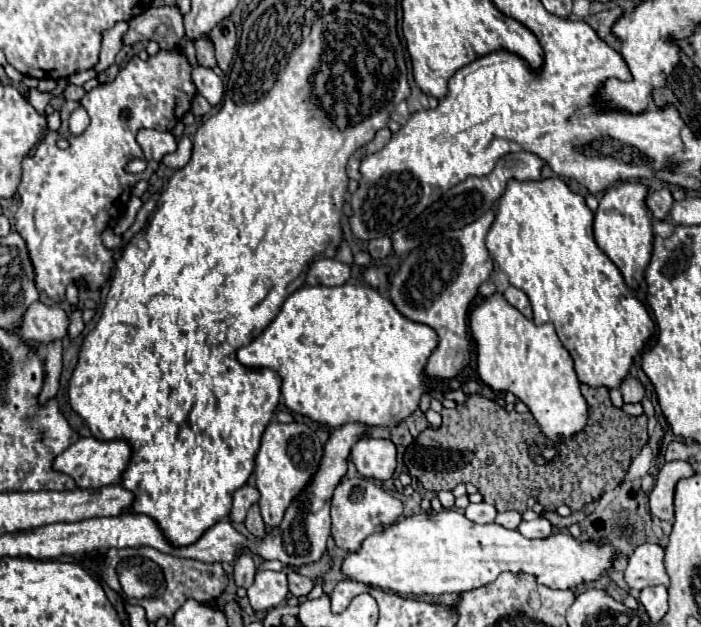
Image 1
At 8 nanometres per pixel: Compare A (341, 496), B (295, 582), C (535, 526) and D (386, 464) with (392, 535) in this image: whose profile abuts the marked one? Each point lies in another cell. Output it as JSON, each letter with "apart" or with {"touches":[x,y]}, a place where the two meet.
{"A":{"touches":[375,530]},"B":"apart","C":{"touches":[531,537]},"D":"apart"}

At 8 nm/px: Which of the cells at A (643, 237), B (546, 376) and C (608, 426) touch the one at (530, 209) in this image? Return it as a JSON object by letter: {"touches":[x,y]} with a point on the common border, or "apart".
{"A":{"touches":[608,255]},"B":{"touches":[562,345]},"C":{"touches":[594,386]}}

